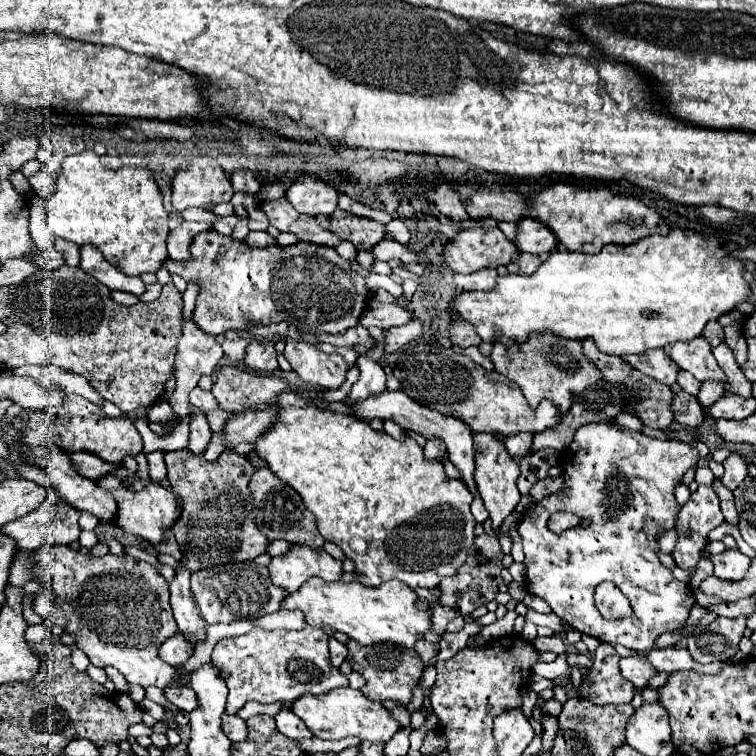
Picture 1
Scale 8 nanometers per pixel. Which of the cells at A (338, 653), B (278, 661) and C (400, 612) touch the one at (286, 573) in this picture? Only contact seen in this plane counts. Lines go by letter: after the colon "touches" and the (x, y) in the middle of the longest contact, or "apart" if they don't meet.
A: apart
B: apart
C: touches (314, 576)

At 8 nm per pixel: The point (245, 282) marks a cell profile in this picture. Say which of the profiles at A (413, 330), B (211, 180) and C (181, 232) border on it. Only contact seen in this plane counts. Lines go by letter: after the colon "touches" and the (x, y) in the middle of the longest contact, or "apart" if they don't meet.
A: touches (398, 326)
B: apart
C: touches (190, 249)

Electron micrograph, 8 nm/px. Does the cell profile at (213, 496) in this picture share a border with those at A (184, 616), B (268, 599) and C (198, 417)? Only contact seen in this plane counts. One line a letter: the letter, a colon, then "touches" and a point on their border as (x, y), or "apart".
A: touches (185, 566)
B: touches (222, 564)
C: touches (193, 453)

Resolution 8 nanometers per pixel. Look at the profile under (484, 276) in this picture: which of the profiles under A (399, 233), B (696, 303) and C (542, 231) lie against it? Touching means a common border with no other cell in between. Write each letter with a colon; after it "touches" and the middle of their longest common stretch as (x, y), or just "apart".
A: apart
B: touches (480, 290)
C: apart

